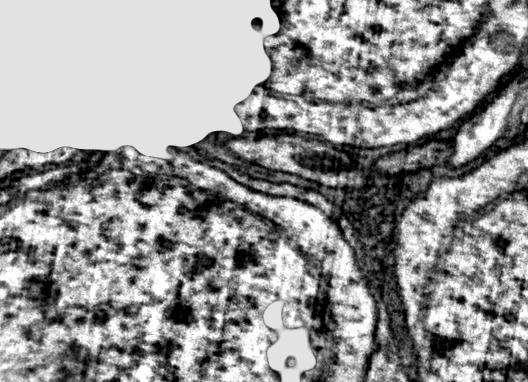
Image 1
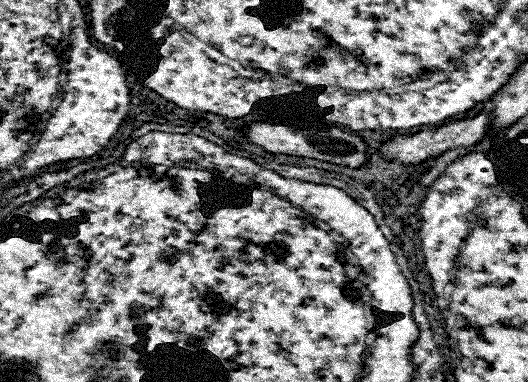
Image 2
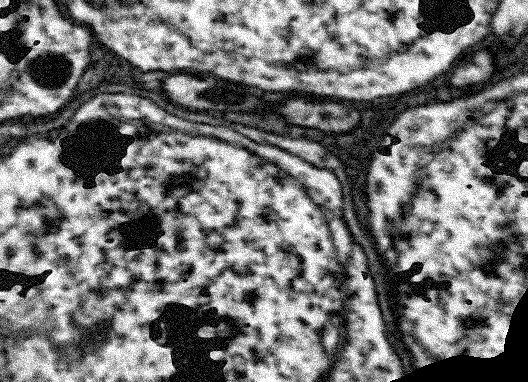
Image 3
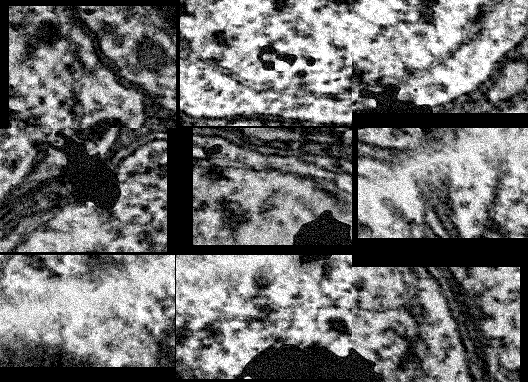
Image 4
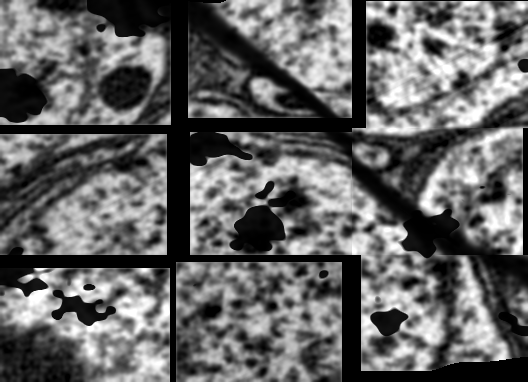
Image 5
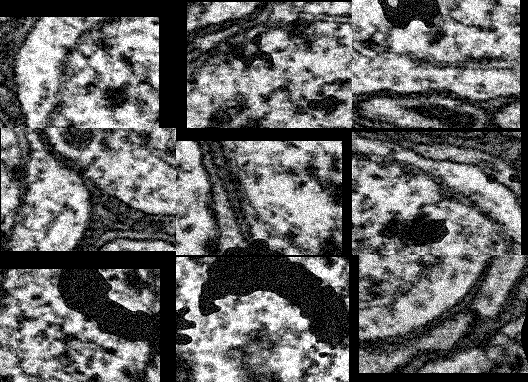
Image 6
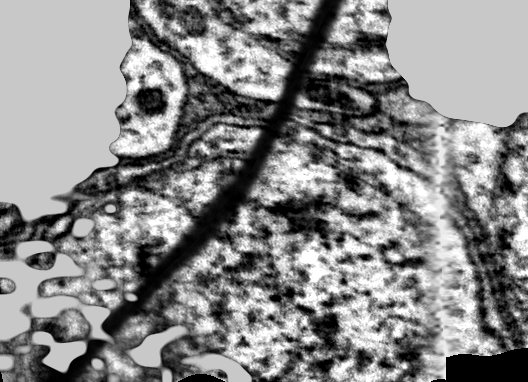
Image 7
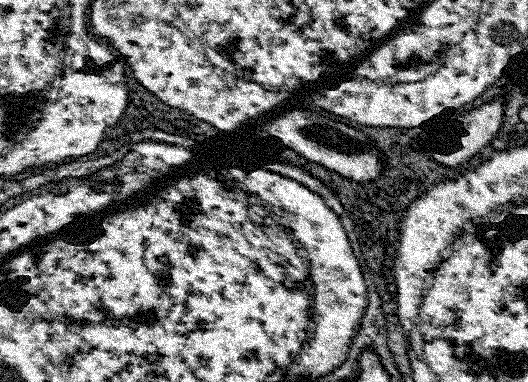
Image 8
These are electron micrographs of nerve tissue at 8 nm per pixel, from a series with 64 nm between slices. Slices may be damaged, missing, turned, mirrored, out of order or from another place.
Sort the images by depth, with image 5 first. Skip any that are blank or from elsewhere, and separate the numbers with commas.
5, 3, 4, 7, 6, 2, 1, 8

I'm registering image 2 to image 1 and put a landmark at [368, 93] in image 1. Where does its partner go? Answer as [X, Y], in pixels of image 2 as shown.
[392, 78]

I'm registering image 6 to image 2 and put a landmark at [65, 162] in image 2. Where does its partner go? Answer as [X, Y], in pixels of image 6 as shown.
[217, 28]

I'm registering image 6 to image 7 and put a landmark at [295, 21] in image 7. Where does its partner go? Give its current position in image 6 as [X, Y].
[357, 8]

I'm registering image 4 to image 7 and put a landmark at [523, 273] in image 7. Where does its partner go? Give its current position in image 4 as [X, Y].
[504, 333]

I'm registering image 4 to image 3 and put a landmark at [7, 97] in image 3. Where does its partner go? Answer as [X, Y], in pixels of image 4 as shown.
[49, 154]

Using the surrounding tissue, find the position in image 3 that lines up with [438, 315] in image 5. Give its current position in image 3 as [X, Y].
[333, 324]

